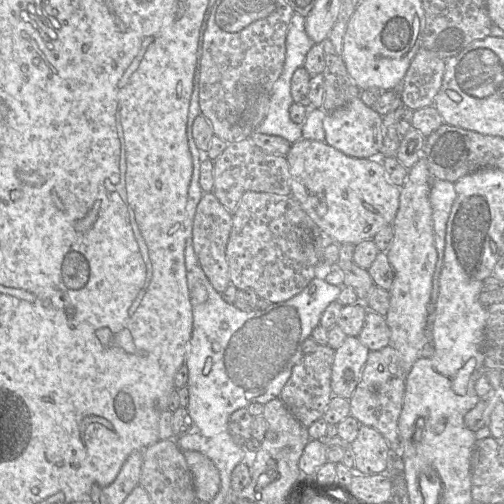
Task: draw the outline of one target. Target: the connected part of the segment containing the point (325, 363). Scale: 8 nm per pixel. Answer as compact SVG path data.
M318 345L313 352L304 355L301 361L292 369L292 373L284 385L280 399L292 415L305 427L323 417L333 396L331 390L331 374L335 350L329 345Z

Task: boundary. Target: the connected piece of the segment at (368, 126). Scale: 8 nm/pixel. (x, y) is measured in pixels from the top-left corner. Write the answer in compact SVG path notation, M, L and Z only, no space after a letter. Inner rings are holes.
M357 97L347 105L326 114L323 120L325 142L349 157L378 158L382 161L384 159L380 156L383 144L382 123L383 116L365 105L360 97Z

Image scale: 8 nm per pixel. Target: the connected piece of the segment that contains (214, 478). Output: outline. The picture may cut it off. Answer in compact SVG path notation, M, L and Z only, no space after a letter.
M188 450L183 451L194 478L196 499L208 503L220 490L220 473L215 464L204 454Z

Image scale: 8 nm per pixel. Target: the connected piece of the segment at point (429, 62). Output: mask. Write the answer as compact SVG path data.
M421 47L418 49L400 85L399 97L405 107L415 111L433 105L445 62Z

